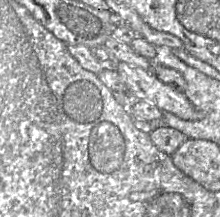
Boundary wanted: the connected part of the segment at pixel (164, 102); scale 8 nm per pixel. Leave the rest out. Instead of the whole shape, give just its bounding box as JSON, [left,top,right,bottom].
[116,61,204,121]

